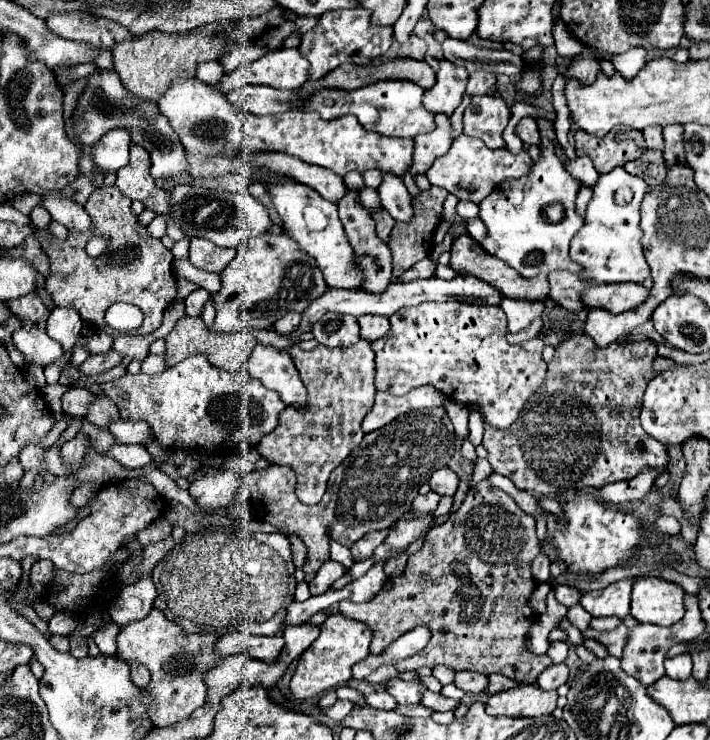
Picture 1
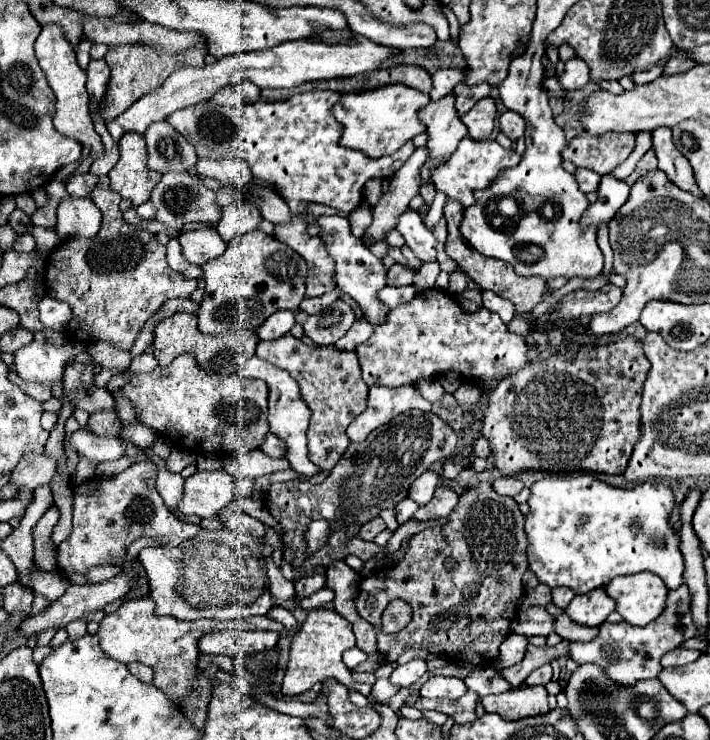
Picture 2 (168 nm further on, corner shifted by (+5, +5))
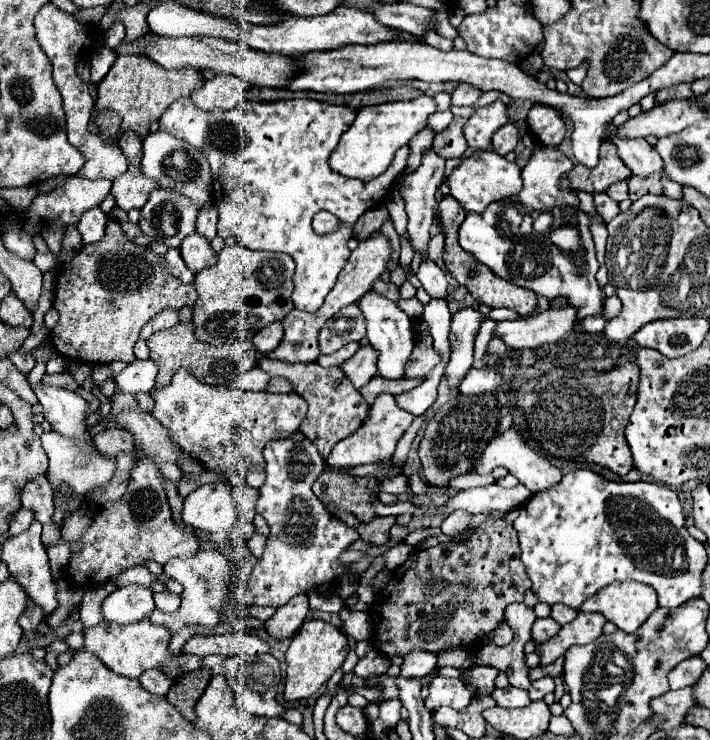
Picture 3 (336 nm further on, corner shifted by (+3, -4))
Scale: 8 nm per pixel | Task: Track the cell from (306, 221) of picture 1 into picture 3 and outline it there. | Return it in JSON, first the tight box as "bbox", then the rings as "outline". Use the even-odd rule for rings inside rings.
{"bbox":[361,292,413,380],"outline":[[[367,292],[361,302],[361,312],[367,322],[367,340],[377,350],[377,372],[389,380],[403,380],[405,364],[413,352],[413,334],[411,334],[411,318],[391,300],[377,292]]]}

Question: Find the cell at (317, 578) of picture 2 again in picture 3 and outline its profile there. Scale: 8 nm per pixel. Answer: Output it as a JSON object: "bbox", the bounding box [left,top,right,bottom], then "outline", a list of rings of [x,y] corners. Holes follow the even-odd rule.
{"bbox":[265,596,309,640],"outline":[[[295,596],[283,608],[275,610],[275,614],[265,622],[265,630],[277,640],[287,640],[305,622],[307,612],[309,612],[309,598]]]}

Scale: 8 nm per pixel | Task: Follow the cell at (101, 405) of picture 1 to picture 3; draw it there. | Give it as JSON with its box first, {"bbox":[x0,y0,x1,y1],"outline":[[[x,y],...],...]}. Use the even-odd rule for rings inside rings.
{"bbox":[95,428,135,458],"outline":[[[105,428],[95,434],[95,448],[107,458],[135,450],[135,438],[125,428]]]}

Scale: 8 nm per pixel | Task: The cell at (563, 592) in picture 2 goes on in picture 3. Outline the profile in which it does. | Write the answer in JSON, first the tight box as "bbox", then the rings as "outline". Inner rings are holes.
{"bbox":[551,604,577,626],"outline":[[[555,604],[555,606],[551,608],[551,618],[553,618],[557,624],[561,624],[561,626],[573,622],[575,616],[577,616],[577,610],[567,608],[567,606],[563,606],[563,604]]]}

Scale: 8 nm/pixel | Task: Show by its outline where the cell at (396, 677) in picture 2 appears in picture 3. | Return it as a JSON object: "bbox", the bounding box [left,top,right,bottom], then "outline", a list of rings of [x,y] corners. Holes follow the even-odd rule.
{"bbox":[401,650,437,678],"outline":[[[415,650],[415,652],[409,652],[407,656],[403,656],[401,676],[405,676],[405,678],[423,678],[435,666],[437,666],[437,654]]]}

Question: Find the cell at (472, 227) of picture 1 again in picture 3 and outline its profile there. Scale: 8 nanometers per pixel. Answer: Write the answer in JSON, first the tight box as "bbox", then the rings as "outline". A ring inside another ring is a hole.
{"bbox":[447,150,521,214],"outline":[[[479,150],[477,156],[469,156],[461,160],[461,166],[453,170],[453,174],[447,178],[451,196],[467,210],[481,214],[491,202],[505,200],[521,190],[521,168],[515,162],[505,160],[503,156],[491,152],[491,150]]]}

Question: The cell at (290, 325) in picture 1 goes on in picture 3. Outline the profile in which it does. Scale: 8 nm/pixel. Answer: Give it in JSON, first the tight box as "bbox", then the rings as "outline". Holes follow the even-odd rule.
{"bbox":[253,322,283,354],"outline":[[[275,322],[275,324],[269,324],[267,328],[261,328],[255,334],[253,344],[261,354],[267,354],[267,352],[275,350],[281,340],[283,340],[283,326],[281,326],[281,322]]]}

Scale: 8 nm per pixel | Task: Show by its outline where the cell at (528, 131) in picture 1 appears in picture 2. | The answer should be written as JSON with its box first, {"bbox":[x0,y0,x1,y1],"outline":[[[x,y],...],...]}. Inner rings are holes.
{"bbox":[499,111,525,141],"outline":[[[505,111],[499,117],[499,127],[511,141],[517,141],[519,137],[525,135],[525,121],[515,111]]]}

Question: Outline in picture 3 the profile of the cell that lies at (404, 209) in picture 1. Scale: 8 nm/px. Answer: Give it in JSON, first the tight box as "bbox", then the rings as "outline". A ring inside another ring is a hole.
{"bbox":[417,260,451,302],"outline":[[[425,260],[425,262],[419,266],[417,278],[421,280],[425,292],[427,292],[431,298],[441,298],[441,300],[451,302],[451,296],[449,296],[449,292],[447,292],[445,272],[443,272],[439,266],[435,266],[433,260]]]}

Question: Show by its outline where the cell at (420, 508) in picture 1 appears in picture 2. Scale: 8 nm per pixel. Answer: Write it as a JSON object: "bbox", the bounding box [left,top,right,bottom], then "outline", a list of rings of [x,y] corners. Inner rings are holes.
{"bbox":[395,499,419,523],"outline":[[[403,499],[403,501],[395,507],[395,511],[397,511],[397,521],[399,521],[399,523],[409,521],[409,519],[415,515],[417,509],[419,509],[419,505],[417,505],[413,499]]]}

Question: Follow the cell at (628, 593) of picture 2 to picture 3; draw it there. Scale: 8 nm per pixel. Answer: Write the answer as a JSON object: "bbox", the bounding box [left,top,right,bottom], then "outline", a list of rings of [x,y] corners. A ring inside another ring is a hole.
{"bbox":[579,580,657,634],"outline":[[[625,580],[601,588],[581,604],[579,612],[599,612],[619,630],[635,634],[657,606],[657,594],[653,588]]]}

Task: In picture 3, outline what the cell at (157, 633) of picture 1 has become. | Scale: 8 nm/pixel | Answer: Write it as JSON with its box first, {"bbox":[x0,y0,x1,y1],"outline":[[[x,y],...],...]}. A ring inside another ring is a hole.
{"bbox":[83,618,181,678],"outline":[[[143,618],[141,622],[127,624],[127,626],[119,626],[115,622],[101,622],[97,626],[85,628],[83,636],[85,636],[83,650],[89,650],[95,656],[99,656],[99,660],[119,676],[139,678],[149,668],[165,668],[163,672],[169,678],[181,676],[181,670],[175,664],[175,656],[167,650],[171,632],[163,626],[153,626],[149,618]]]}

